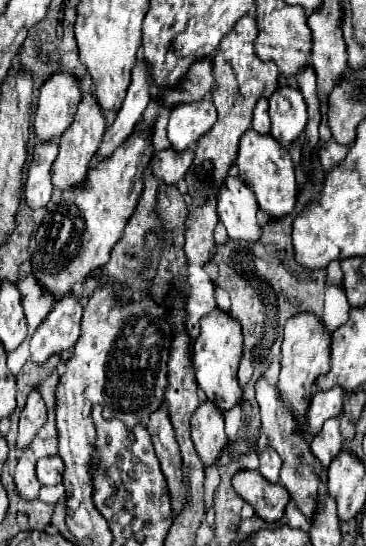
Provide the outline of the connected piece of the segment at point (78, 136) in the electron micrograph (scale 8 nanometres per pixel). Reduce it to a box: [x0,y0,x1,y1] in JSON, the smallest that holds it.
[53,93,105,189]

